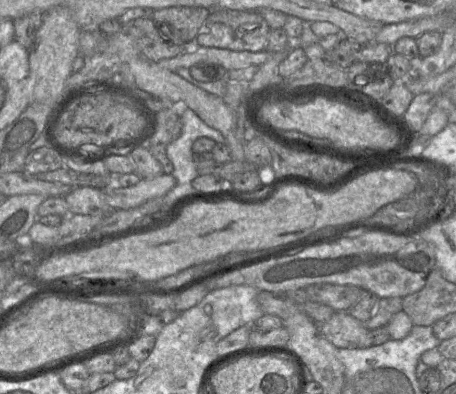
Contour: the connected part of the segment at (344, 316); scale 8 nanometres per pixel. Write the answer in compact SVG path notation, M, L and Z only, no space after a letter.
M336 311L329 320L317 325L320 333L337 349L372 346L371 330L348 311Z

